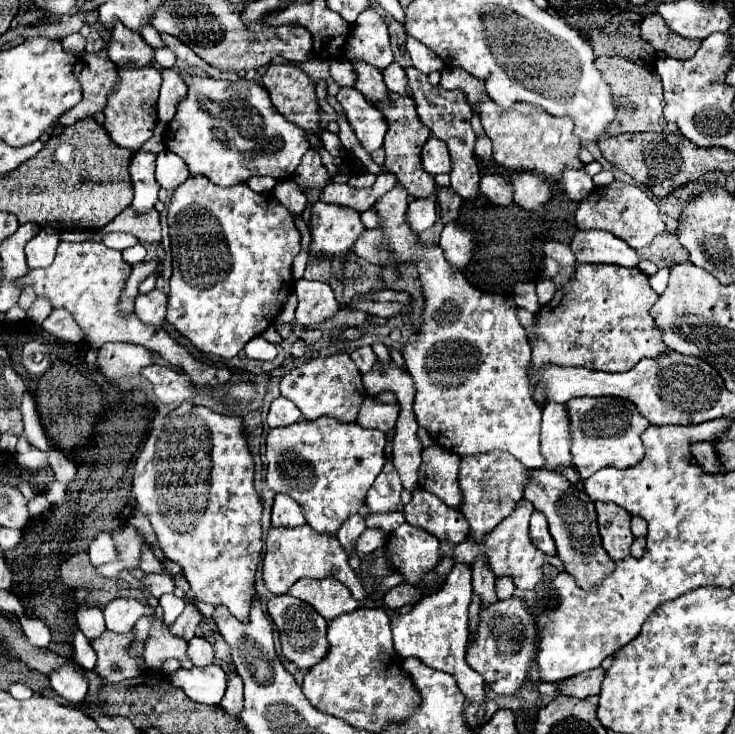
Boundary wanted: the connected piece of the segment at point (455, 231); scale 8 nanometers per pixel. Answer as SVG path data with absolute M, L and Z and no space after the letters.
M457 222L447 224L441 232L441 240L439 240L441 248L445 250L447 260L457 268L457 270L465 270L465 266L471 260L471 254L475 250L475 234L461 228Z

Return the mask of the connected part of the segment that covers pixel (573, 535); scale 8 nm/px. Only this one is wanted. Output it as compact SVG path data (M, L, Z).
M531 470L531 480L525 488L525 500L531 500L533 506L545 514L549 532L557 544L557 556L565 564L565 570L577 580L577 584L585 590L593 588L599 580L615 570L615 562L609 558L601 544L601 536L597 530L597 514L595 504L585 496L585 490L579 484L571 484L559 472L549 470Z

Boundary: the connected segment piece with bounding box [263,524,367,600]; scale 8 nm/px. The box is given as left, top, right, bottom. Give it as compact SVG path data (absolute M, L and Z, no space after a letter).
M308 524L295 528L269 528L263 556L263 580L269 592L285 594L299 578L333 577L349 588L353 598L365 600L367 592L350 568L349 559L335 535L317 534Z

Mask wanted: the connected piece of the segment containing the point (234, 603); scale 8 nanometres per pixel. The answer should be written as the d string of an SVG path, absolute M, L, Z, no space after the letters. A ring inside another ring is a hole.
M181 404L151 430L133 474L137 508L151 520L167 558L181 564L195 598L213 606L225 606L241 622L249 622L249 608L255 600L255 572L263 552L263 508L253 488L253 466L239 418L229 418L205 406Z

